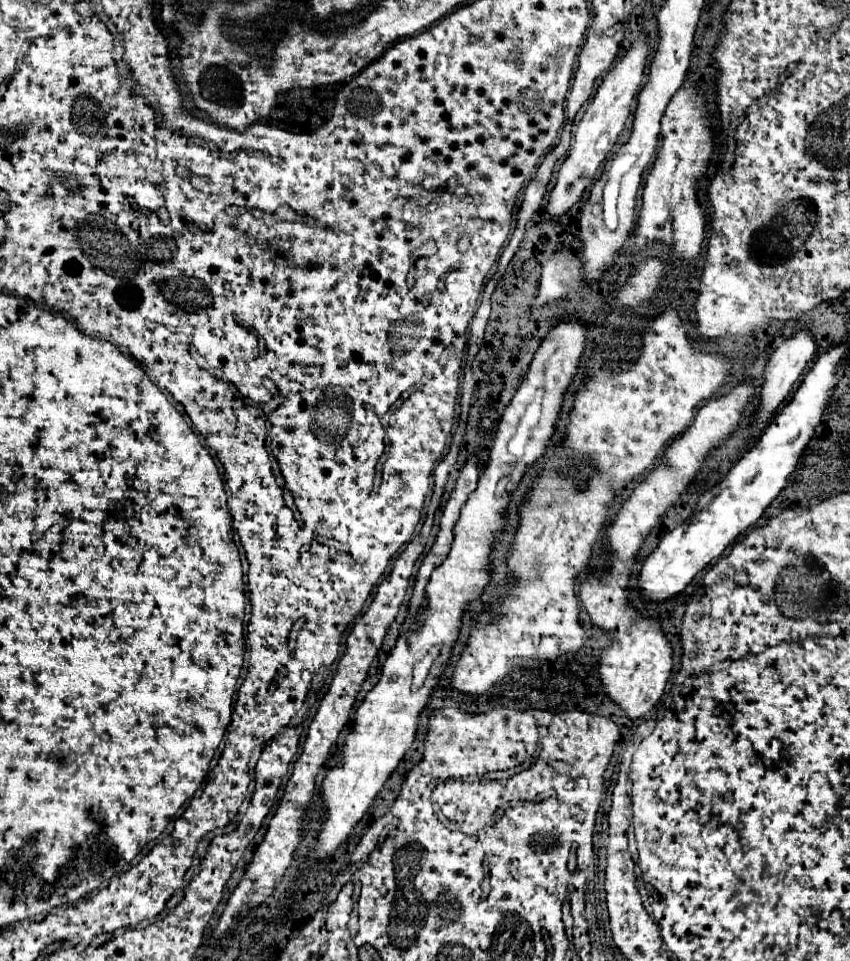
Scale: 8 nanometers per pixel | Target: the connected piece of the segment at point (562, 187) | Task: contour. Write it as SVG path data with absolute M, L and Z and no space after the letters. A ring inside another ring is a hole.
M640 39L632 45L632 49L628 49L628 53L602 79L602 83L596 91L596 97L590 101L584 117L580 119L580 123L576 127L574 145L572 145L568 157L564 159L562 167L558 171L556 185L554 185L550 199L548 199L548 205L546 205L546 213L548 213L550 221L558 223L564 215L568 215L568 211L582 199L584 191L594 183L598 167L604 163L604 159L610 155L612 147L616 145L618 135L622 133L626 119L632 111L634 99L642 89L646 57L648 57L648 43L644 39Z

